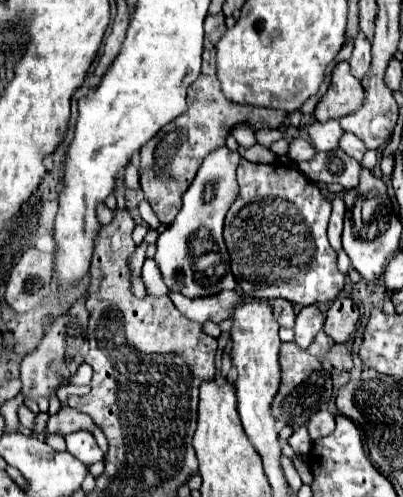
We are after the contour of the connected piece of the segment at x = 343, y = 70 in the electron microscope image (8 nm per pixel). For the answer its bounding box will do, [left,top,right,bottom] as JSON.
[314,62,364,122]

